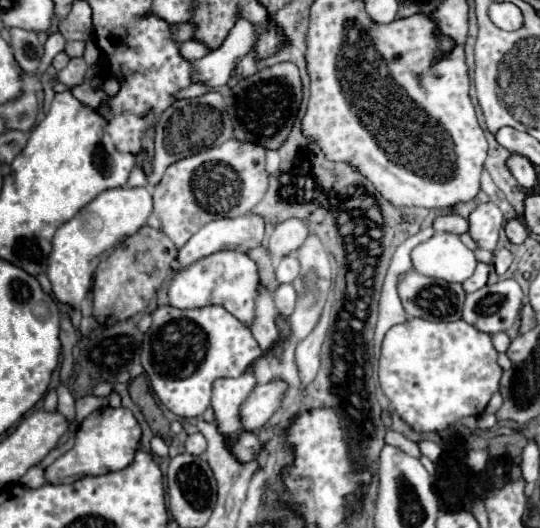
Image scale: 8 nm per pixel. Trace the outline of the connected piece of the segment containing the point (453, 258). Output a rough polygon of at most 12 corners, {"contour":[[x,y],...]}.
{"contour":[[435,232],[419,244],[419,274],[465,282],[477,260],[457,234]]}

